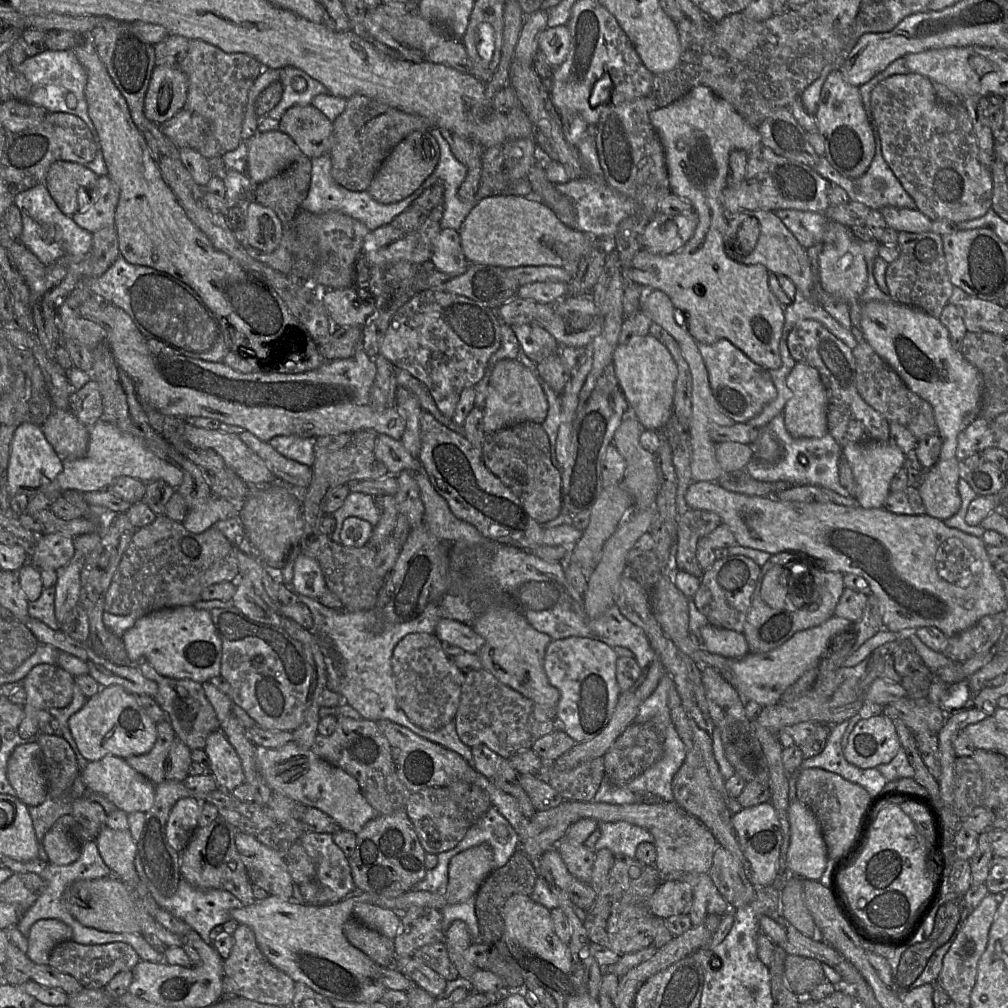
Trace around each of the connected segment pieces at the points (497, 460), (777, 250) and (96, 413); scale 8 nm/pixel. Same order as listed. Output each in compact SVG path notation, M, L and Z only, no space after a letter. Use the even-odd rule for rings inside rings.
M525 421L487 434L481 454L486 468L511 489L534 520L543 525L560 515L561 473L551 461L549 437L541 424Z
M745 210L730 215L728 218L728 227L724 235L724 245L727 255L732 260L746 265L761 264L767 268L769 273L783 274L791 279L796 289L802 292L807 299L816 301L811 264L807 251L776 216L775 212L767 210ZM749 217L754 217L758 220L760 234L754 249L747 255L741 255L739 254L740 244L737 241L737 232L741 223Z
M93 378L70 398L70 410L85 425L91 426L103 416L103 401L99 384Z

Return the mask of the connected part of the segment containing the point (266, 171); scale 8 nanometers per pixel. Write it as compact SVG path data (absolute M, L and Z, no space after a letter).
M279 130L258 132L246 145L247 174L254 185L278 175L303 155L296 143Z

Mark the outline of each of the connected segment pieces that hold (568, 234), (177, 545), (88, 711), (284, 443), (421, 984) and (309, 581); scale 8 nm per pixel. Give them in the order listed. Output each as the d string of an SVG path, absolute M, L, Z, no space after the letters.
M512 194L480 198L463 221L460 229L463 252L470 264L486 264L512 269L523 266L555 266L573 269L594 247L603 245L608 254L615 250L613 238L599 238L564 225L544 203Z
M160 515L153 523L138 528L132 536L107 590L104 610L114 615L140 618L164 608L193 605L200 601L202 591L209 586L223 582L232 583L239 573L236 550L237 547L215 527L195 534L188 531L181 522Z
M121 686L101 688L97 695L87 699L83 708L69 718L68 724L81 755L89 762L105 756L126 759L146 754L157 739L156 723L139 704L136 695Z
M280 435L270 439L269 444L284 457L312 467L315 454L315 436Z
M395 956L393 967L408 977L413 986L425 990L434 998L443 996L447 981L413 956L402 958Z
M299 554L294 563L292 579L294 593L319 599L327 587L319 563L308 556Z

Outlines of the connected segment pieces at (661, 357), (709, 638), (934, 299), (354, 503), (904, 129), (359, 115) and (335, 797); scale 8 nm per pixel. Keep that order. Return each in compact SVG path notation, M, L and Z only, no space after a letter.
M648 334L629 344L618 344L614 351L613 365L630 410L643 428L663 430L673 414L674 388L678 376L677 365L668 349Z
M710 623L701 628L706 650L727 658L741 658L749 653L748 642L743 633L714 626Z
M932 231L922 233L898 232L899 256L888 264L886 283L892 301L923 310L939 318L949 302L953 284L950 281L943 251L942 237Z
M350 492L343 505L332 516L336 520L336 527L329 537L338 544L341 543L340 533L344 520L348 517L360 518L369 522L373 527L380 521L380 511L375 498L370 494L360 492Z
M909 72L907 74L892 75L878 83L871 92L870 105L881 141L882 155L903 188L914 200L916 209L925 214L932 221L946 219L954 223L959 223L981 217L991 208L993 189L991 172L979 162L977 139L971 119L963 103L953 105L942 103L937 98L933 84L928 78L920 74Z
M355 94L347 99L346 109L333 121L332 145L329 157L333 179L351 191L367 191L377 171L393 148L414 131L433 128L428 118L409 114Z
M204 682L202 686L215 710L220 730L241 760L245 783L253 789L256 803L267 804L273 792L279 793L297 803L321 810L333 818L341 829L354 834L359 833L368 821L379 815L367 802L361 793L358 781L352 775L321 759L311 749L304 749L293 741L281 748L259 749L248 738L246 728L234 715L230 696L218 690L210 682Z

